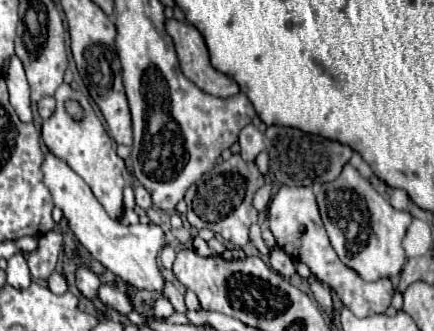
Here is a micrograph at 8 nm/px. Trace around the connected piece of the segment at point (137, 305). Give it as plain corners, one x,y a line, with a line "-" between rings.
130,285
126,287
126,293
134,299
134,309
142,311
146,315
152,315
152,305
150,303
160,297
160,293
156,293
156,291
138,291
138,289
130,287

